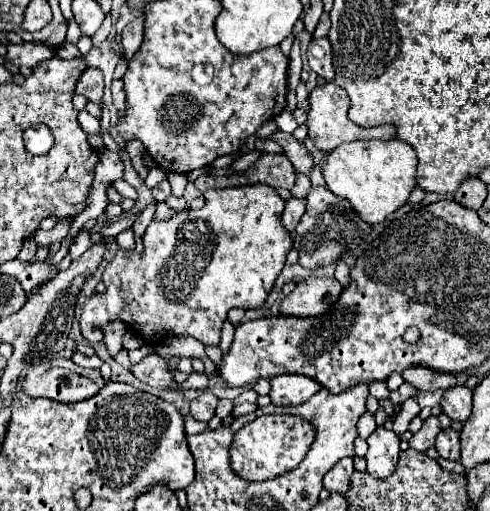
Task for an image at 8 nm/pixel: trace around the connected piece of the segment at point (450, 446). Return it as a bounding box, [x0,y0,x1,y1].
[435,430,461,462]

